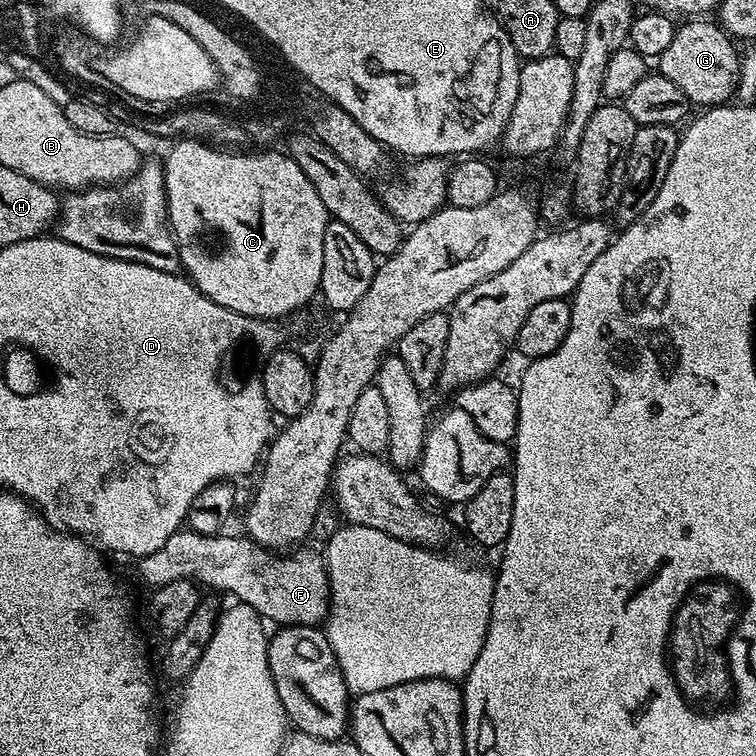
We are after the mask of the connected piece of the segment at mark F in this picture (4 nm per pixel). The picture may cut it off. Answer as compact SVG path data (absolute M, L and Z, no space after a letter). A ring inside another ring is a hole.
M191 530L175 532L166 538L166 546L135 561L136 572L152 590L176 580L192 581L200 586L213 584L224 592L233 592L239 603L249 604L260 617L268 622L273 620L276 626L316 626L327 617L330 611L328 569L317 553L315 556L312 552L293 551L281 555L284 556L281 560L275 560L269 549L261 548L247 535L226 535L202 536Z

